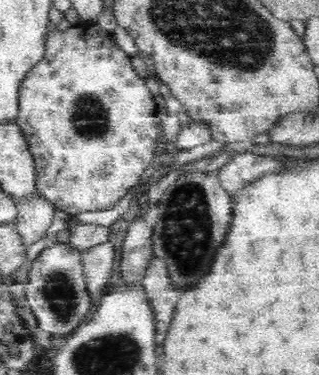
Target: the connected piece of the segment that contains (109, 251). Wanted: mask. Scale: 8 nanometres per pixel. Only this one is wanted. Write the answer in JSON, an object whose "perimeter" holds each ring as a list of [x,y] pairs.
{"perimeter":[[[109,241],[90,248],[86,253],[80,253],[85,275],[85,289],[89,293],[91,302],[101,298],[109,282],[113,260],[115,260],[113,254],[113,243]]]}

